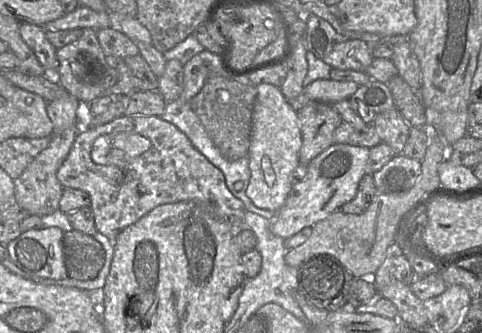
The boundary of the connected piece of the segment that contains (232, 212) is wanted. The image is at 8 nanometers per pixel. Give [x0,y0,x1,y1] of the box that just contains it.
[57,115,246,240]

